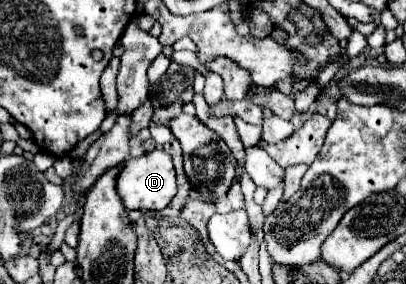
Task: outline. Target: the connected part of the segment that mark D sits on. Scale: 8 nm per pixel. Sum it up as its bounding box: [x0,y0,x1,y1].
[117,151,177,211]

